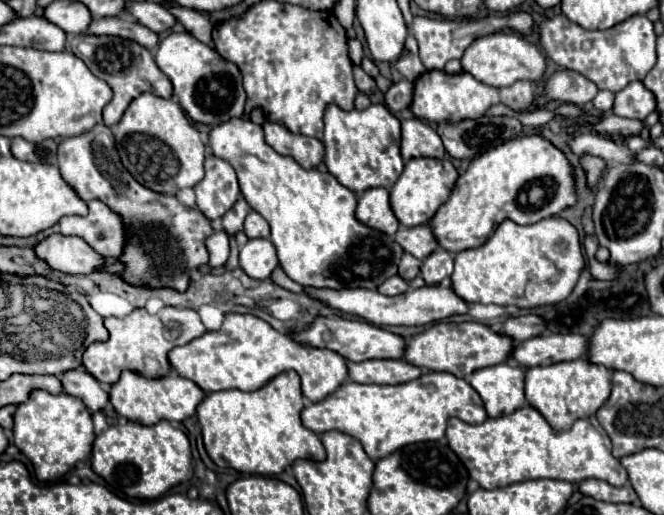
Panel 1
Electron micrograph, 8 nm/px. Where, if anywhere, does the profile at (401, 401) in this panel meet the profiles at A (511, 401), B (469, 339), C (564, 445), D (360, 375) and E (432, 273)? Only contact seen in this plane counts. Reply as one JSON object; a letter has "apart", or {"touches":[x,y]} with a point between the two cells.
{"A":{"touches":[480,397]},"B":{"touches":[447,372]},"C":{"touches":[463,421]},"D":{"touches":[385,384]},"E":"apart"}

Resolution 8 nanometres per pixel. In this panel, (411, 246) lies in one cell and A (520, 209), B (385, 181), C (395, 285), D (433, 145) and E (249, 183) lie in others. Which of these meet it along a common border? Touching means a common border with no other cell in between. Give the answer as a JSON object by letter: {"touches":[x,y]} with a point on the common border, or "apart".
{"A":{"touches":[432,235]},"B":"apart","C":"apart","D":"apart","E":{"touches":[398,244]}}

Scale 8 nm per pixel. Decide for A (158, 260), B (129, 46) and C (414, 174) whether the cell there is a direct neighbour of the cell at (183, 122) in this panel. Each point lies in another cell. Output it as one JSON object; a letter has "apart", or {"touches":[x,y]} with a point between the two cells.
{"A":{"touches":[120,159]},"B":{"touches":[135,98]},"C":"apart"}

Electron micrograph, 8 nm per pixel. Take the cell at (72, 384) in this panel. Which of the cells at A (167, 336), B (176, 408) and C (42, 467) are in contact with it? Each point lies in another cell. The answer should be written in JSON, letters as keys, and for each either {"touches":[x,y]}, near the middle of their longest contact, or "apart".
{"A":{"touches":[94,377]},"B":{"touches":[108,397]},"C":{"touches":[80,400]}}

